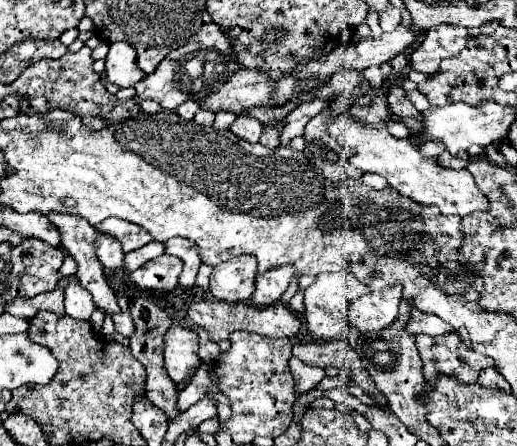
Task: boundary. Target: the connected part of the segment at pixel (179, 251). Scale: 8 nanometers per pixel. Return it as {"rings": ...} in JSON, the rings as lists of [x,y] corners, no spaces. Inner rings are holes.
{"rings":[[[171,238],[165,242],[165,252],[171,254],[171,256],[177,256],[183,260],[183,272],[179,276],[179,284],[181,286],[195,286],[195,276],[197,276],[197,270],[201,266],[201,256],[199,256],[199,248],[189,242],[187,238]]]}

